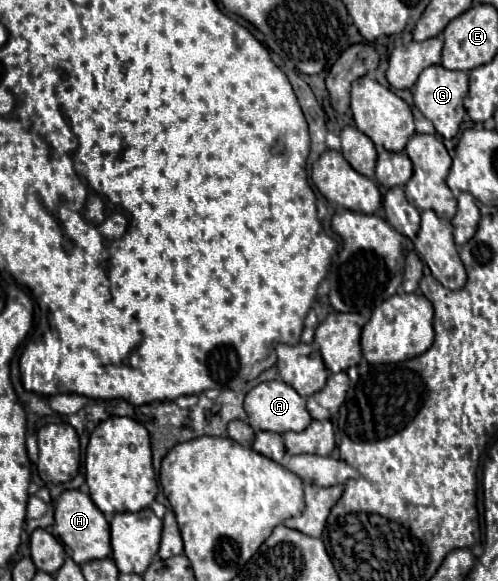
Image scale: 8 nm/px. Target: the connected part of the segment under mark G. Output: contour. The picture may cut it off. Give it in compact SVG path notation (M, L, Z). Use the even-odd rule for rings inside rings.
M441 64L429 66L421 72L419 80L415 82L415 92L413 92L413 100L415 106L421 110L421 114L433 122L435 130L443 136L443 138L453 138L459 132L459 124L463 120L465 114L465 106L463 106L463 98L467 94L467 74L465 72L455 72L455 70L447 70Z

